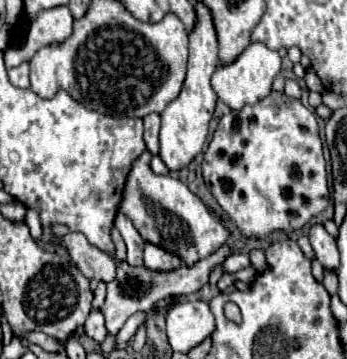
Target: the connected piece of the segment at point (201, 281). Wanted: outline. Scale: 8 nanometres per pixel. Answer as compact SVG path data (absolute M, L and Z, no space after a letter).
M222 246L220 250L216 250L212 256L200 260L198 264L194 264L192 268L180 266L178 270L172 272L152 272L148 268L134 268L128 262L118 264L116 268L116 280L112 280L108 284L108 294L106 294L106 302L102 308L104 320L106 320L106 330L110 336L116 336L118 330L124 326L124 322L140 310L150 310L158 300L168 298L168 296L190 296L194 292L198 292L204 284L208 284L208 274L216 264L222 264L228 256L228 246Z

